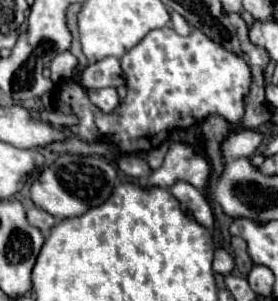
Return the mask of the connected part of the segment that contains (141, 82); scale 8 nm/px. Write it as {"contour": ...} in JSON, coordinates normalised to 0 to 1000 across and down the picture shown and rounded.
{"contour":[[[615,90],[550,96],[435,196],[435,223],[457,256],[457,336],[399,382],[335,355],[291,282],[219,282],[198,336],[219,369],[284,389],[284,415],[255,422],[277,455],[320,475],[342,462],[385,462],[421,475],[450,508],[543,502],[601,462],[601,442],[673,429],[737,402],[752,382],[788,382],[817,402],[867,402],[881,375],[881,322],[903,279],[896,219],[874,193],[845,189],[795,146],[745,130],[745,116],[709,90],[694,90],[665,123],[629,110]]]}

